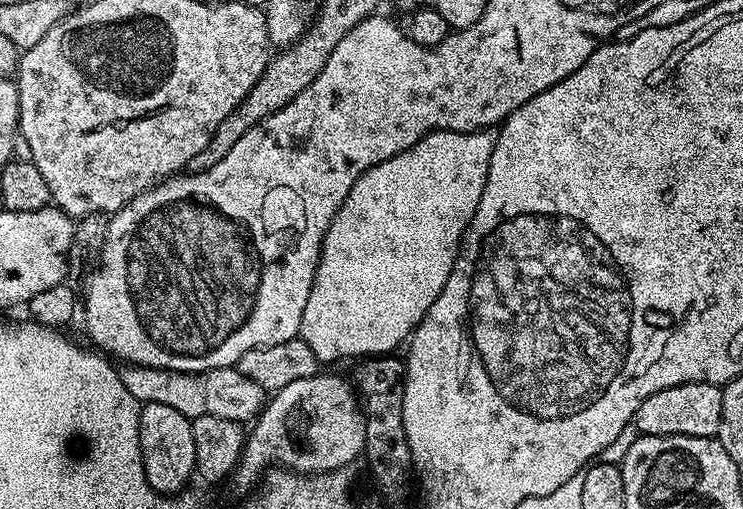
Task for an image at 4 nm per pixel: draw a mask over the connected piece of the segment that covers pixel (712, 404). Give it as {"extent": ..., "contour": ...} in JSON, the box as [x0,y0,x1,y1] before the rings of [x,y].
{"extent":[634,384,722,437],"contour":[[[683,384],[658,390],[638,406],[634,421],[637,433],[646,436],[719,437],[722,426],[722,388],[719,384]]]}

